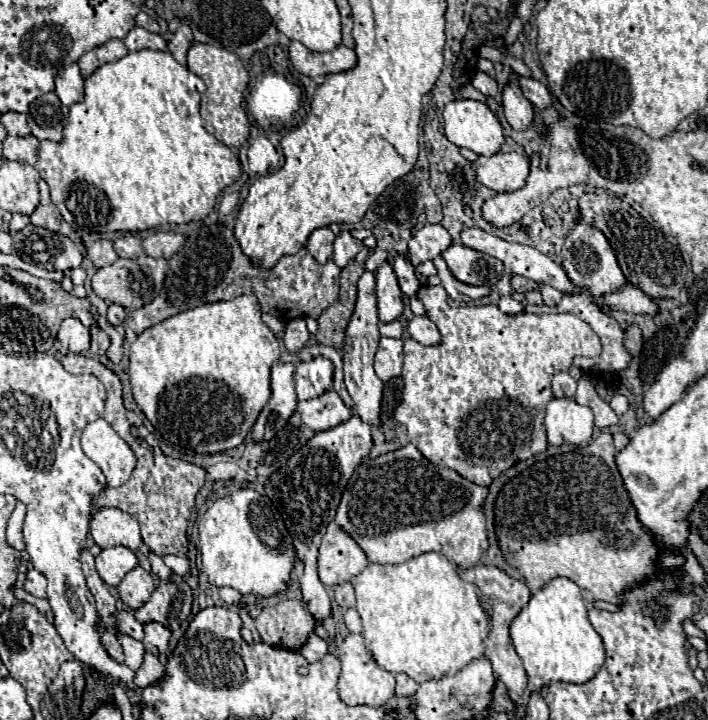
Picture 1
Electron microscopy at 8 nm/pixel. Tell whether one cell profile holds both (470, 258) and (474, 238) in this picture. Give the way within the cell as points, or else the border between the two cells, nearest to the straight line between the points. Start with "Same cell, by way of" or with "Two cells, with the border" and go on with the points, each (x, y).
Two cells, with the border (461, 244), (470, 247), (470, 249), (476, 249), (476, 251), (483, 251), (499, 259), (503, 263), (505, 275)

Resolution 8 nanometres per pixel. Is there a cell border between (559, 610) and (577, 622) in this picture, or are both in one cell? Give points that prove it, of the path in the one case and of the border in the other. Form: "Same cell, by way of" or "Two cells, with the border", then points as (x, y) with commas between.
Same cell, by way of (561, 627)

